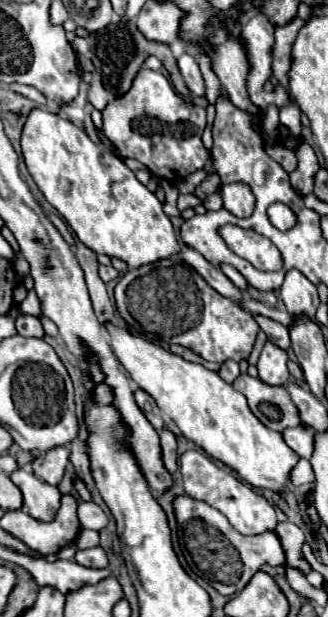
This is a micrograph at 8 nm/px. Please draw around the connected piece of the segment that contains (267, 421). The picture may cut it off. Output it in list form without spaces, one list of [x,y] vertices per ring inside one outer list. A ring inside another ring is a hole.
[[[241,373],[233,381],[233,387],[247,397],[253,415],[269,429],[285,431],[303,423],[299,417],[299,409],[291,401],[285,387],[265,385],[263,381],[253,379],[247,373]]]

